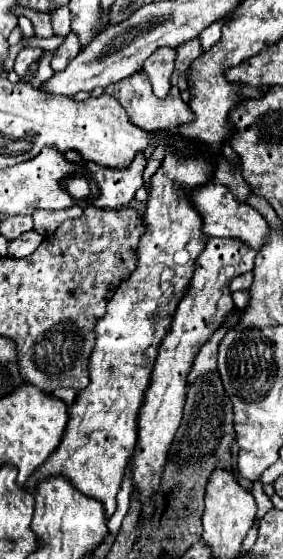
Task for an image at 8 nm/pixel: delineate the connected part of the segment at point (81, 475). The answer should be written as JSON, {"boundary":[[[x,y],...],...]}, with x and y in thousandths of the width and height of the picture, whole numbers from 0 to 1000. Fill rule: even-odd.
{"boundary":[[[587,268],[572,297],[558,301],[558,308],[537,315],[537,326],[530,326],[530,351],[523,351],[523,369],[509,379],[509,397],[523,404],[523,415],[495,426],[495,436],[488,436],[488,479],[445,501],[431,501],[396,540],[382,540],[375,547],[375,562],[346,572],[339,619],[318,637],[318,687],[276,701],[261,723],[240,730],[247,755],[233,762],[212,798],[113,848],[113,855],[92,866],[92,877],[113,880],[120,869],[134,869],[148,859],[177,852],[226,852],[276,880],[360,898],[375,927],[403,919],[410,884],[424,880],[445,830],[481,798],[481,741],[502,723],[509,698],[523,694],[523,680],[530,680],[530,665],[558,637],[558,623],[580,601],[594,597],[608,562],[650,530],[657,508],[678,497],[686,465],[721,447],[721,433],[728,433],[728,422],[714,419],[714,390],[693,383],[678,369],[664,369],[671,361],[657,351],[615,343],[615,329],[636,326],[650,340],[686,336],[721,326],[742,326],[742,311],[749,311],[749,293],[735,283],[721,279],[643,283]]]}

